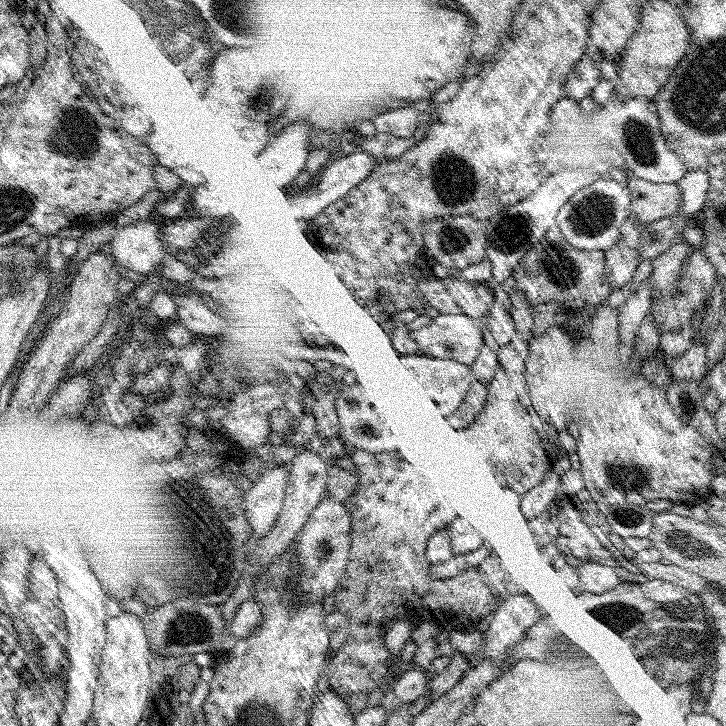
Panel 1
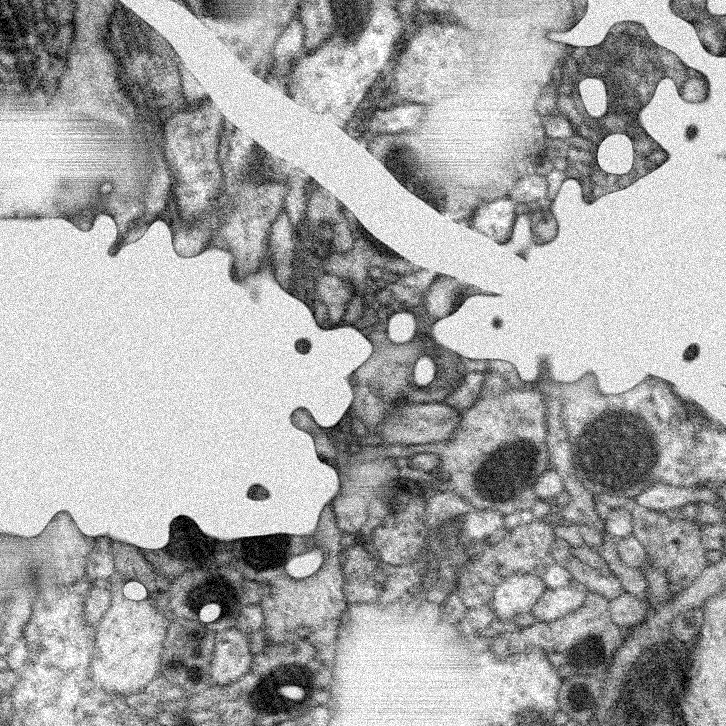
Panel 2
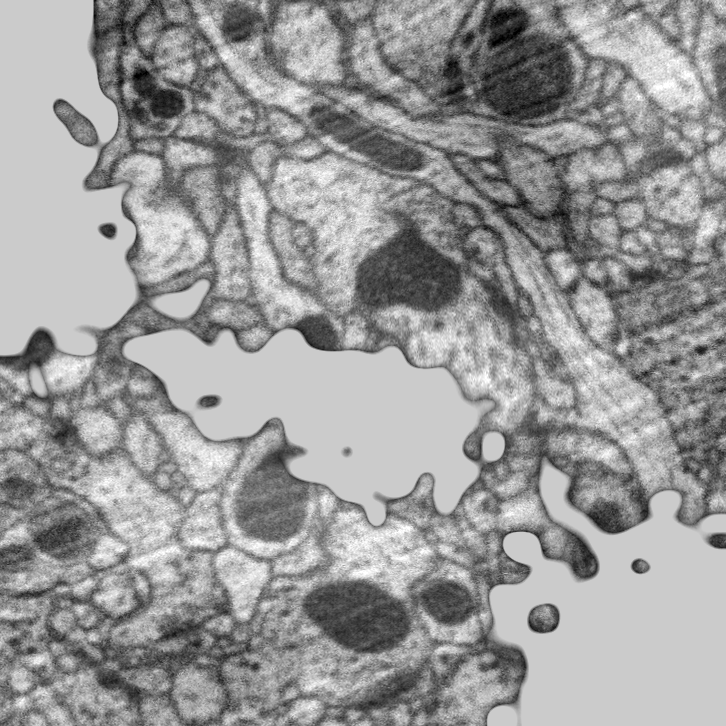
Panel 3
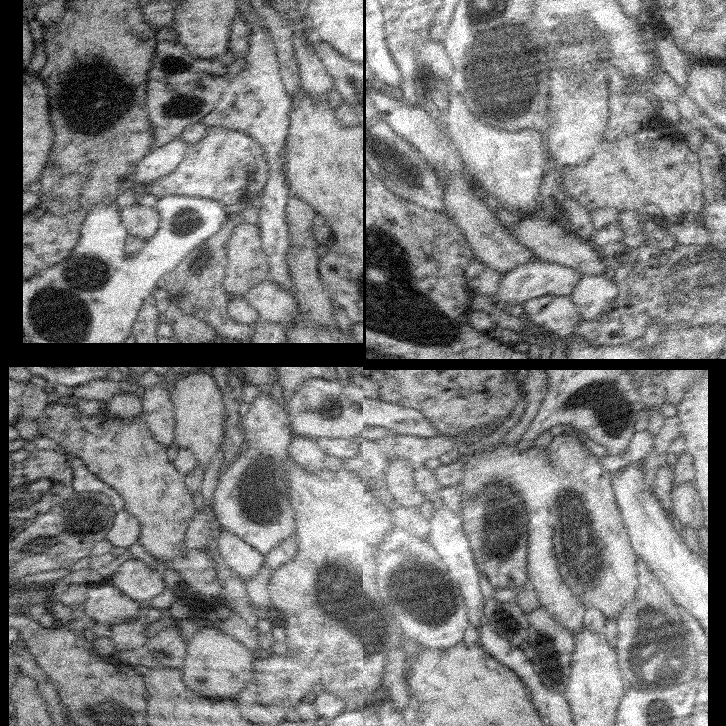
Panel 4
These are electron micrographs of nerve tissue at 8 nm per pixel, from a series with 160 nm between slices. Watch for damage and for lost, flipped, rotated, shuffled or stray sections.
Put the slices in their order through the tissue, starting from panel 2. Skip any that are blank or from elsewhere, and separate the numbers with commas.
2, 1, 4, 3

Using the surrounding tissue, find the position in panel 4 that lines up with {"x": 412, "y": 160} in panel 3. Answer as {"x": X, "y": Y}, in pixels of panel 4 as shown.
{"x": 409, "y": 184}

